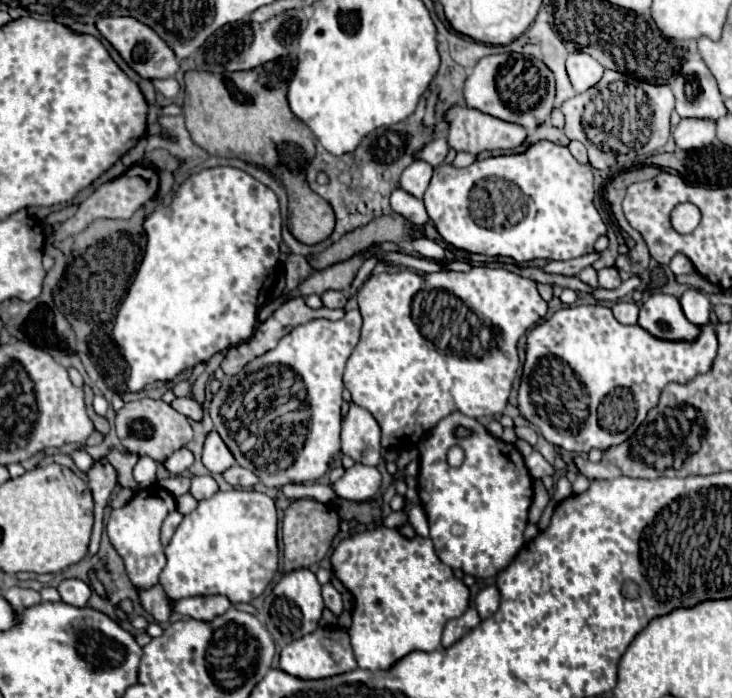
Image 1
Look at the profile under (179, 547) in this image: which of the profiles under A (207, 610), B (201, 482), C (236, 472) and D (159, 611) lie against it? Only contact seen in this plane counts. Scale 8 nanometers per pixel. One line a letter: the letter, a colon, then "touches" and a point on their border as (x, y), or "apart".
A: touches (205, 596)
B: touches (208, 497)
C: touches (243, 489)
D: touches (165, 592)

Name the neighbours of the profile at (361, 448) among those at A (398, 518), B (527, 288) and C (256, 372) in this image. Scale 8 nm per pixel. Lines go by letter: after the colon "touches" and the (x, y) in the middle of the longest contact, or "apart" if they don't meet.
A: apart
B: touches (375, 421)
C: touches (340, 435)

